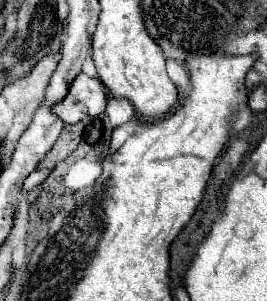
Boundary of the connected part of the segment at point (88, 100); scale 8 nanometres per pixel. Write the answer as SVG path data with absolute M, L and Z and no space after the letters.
M79 73L71 85L67 97L51 107L53 115L57 115L65 125L73 125L87 115L101 117L105 113L107 95L99 79Z

